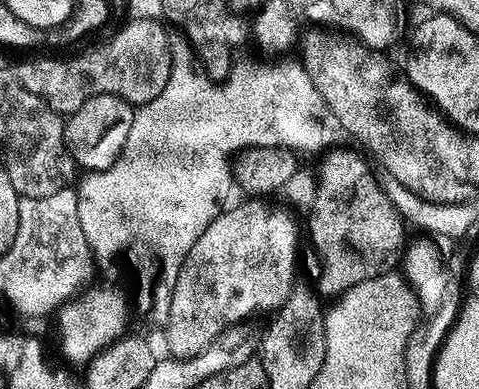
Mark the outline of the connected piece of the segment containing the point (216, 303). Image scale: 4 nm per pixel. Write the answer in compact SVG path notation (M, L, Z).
M244 201L237 207L221 210L206 233L194 241L194 249L186 253L186 261L174 285L167 323L163 324L164 339L168 342L167 354L174 359L195 357L210 346L220 334L236 323L251 320L255 311L275 312L290 297L296 276L296 225L284 211L274 211L264 201Z

